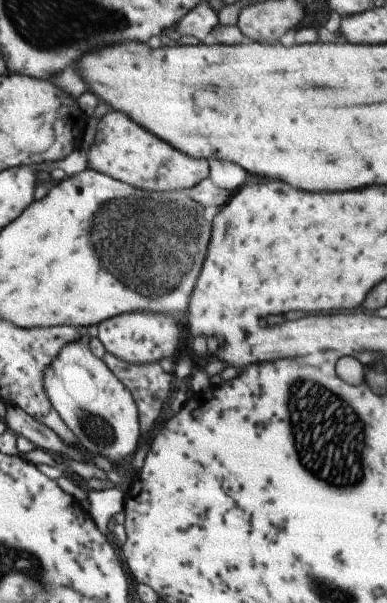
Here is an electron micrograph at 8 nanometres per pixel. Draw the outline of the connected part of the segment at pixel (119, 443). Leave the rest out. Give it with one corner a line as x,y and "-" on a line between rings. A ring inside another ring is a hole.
88,335
77,342
61,346
57,356
41,370
41,386
57,416
73,432
77,444
91,455
104,456
113,464
127,458
143,440
138,414
131,393
109,372
102,359
94,356
88,346

